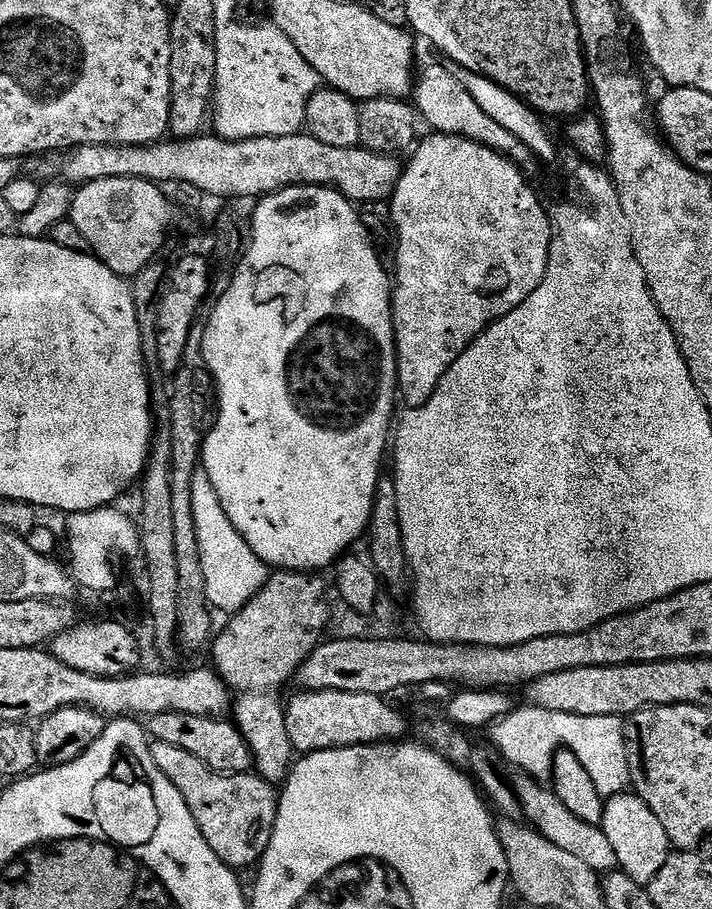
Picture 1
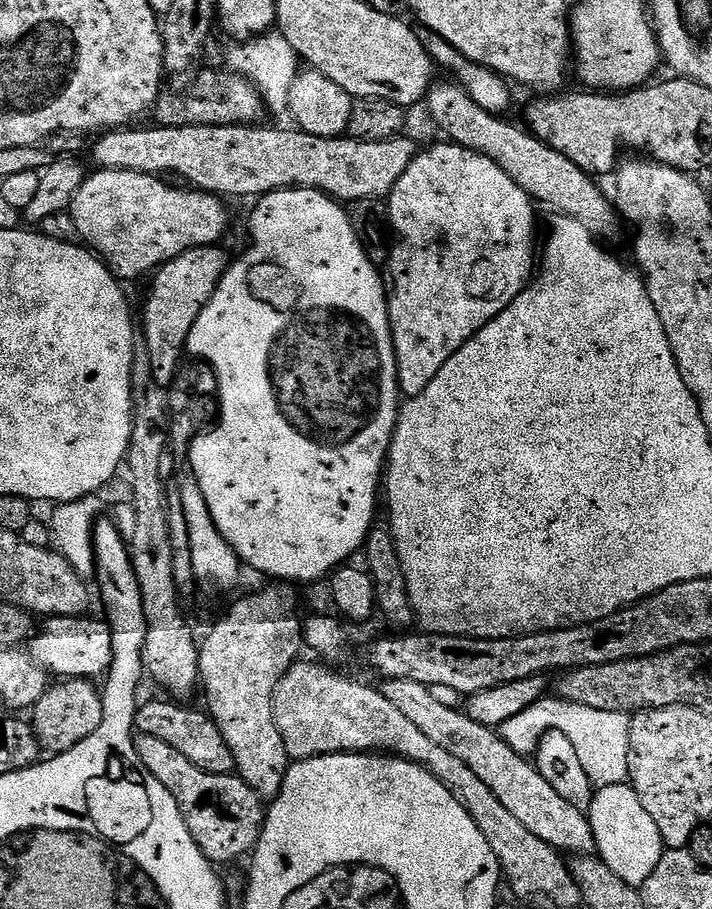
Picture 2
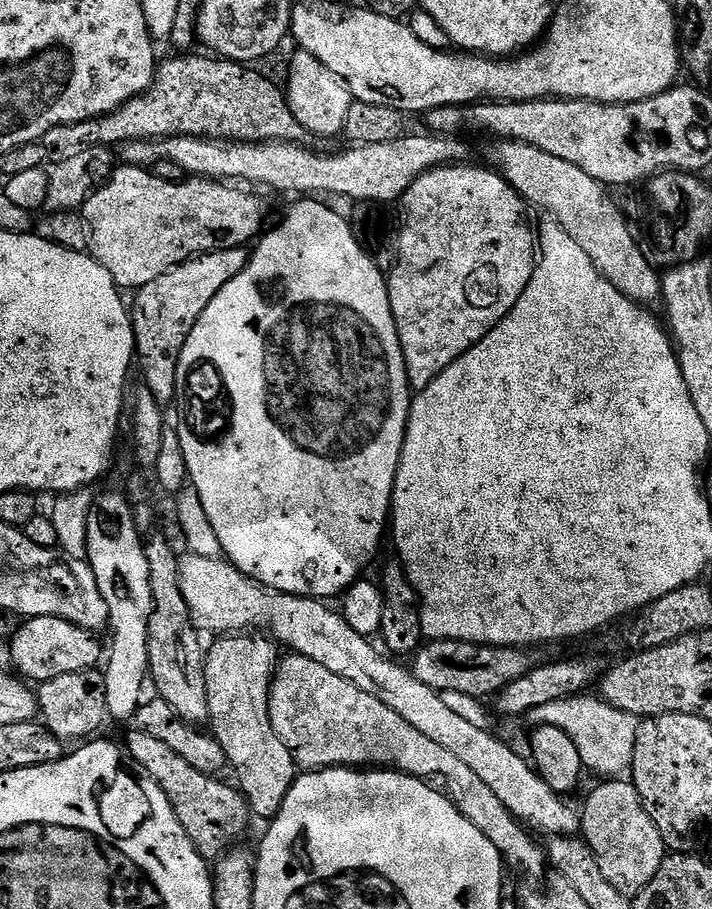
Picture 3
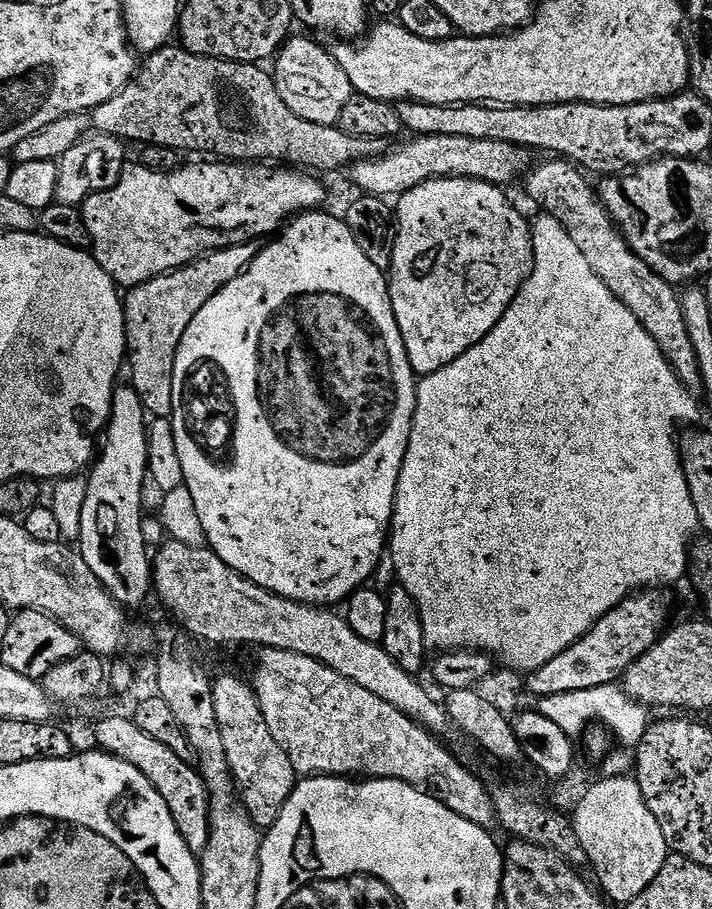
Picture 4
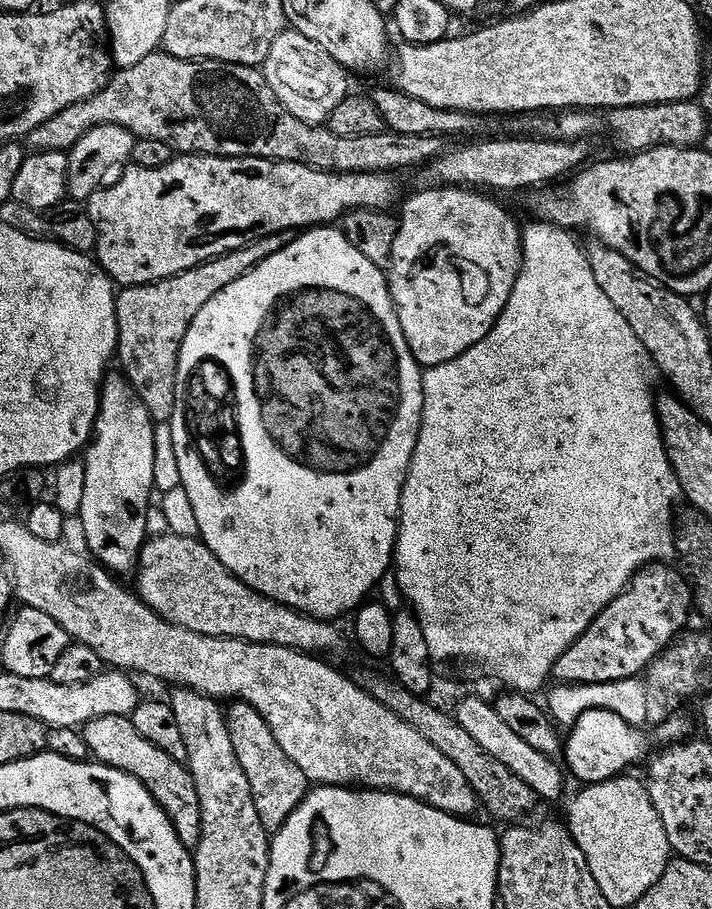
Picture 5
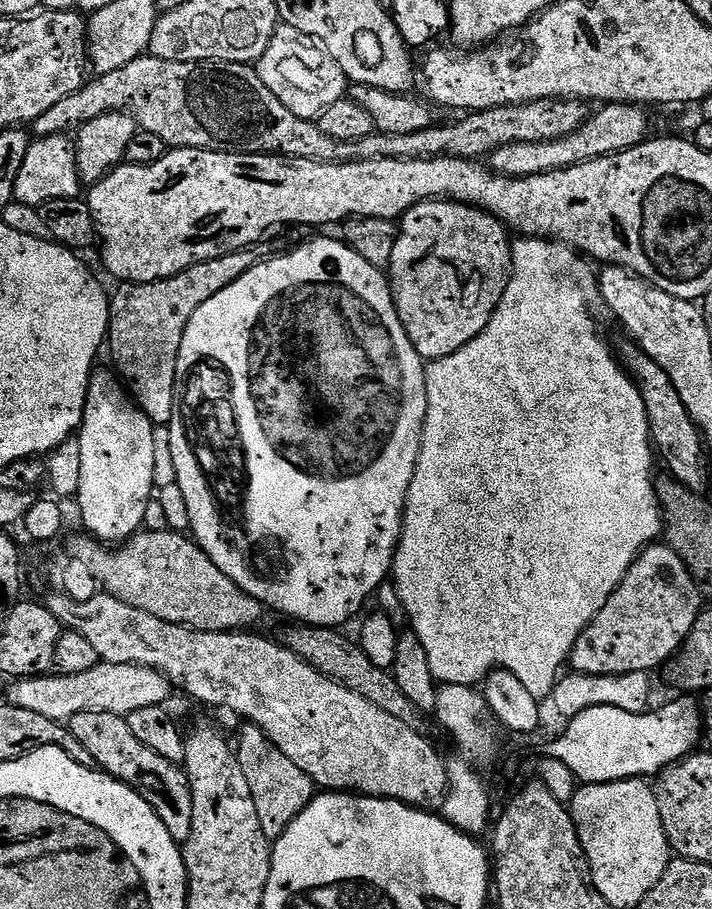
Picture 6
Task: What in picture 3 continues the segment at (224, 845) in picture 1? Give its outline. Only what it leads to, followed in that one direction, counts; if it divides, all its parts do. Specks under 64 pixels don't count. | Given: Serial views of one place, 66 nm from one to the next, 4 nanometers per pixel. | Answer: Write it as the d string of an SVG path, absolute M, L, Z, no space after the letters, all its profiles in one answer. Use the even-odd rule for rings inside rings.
M129 732L128 740L126 739L128 752L155 778L158 786L162 786L177 818L201 856L209 862L219 860L248 828L250 809L244 793L239 787L232 785L231 788L230 785L223 784L216 776L207 776L194 770L194 766L190 766L190 762L185 762L183 758L178 758L178 754L174 754L166 742L158 742L158 738L145 732Z

